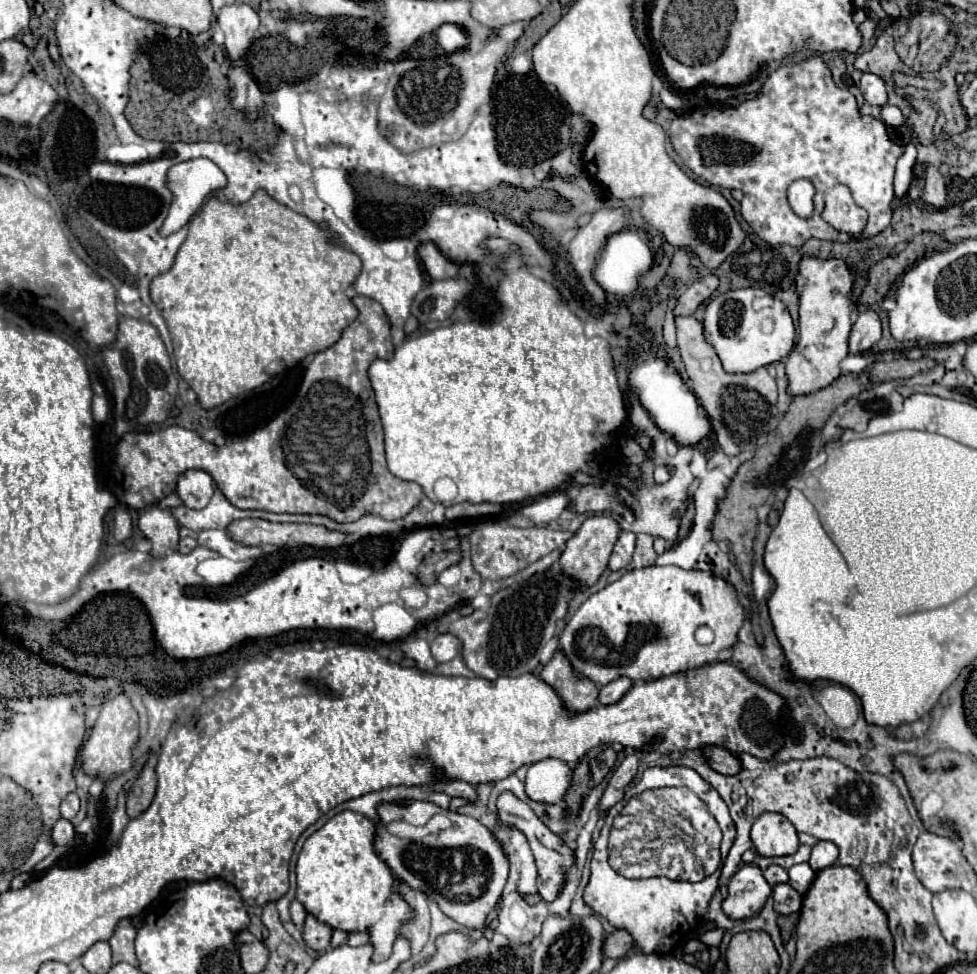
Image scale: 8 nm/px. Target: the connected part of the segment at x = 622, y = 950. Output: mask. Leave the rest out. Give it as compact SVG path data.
M616 930L614 934L606 936L604 954L608 958L624 958L632 950L632 946L634 946L632 936L626 930Z

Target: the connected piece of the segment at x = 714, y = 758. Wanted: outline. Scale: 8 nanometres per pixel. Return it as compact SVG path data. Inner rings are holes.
M704 746L702 748L702 754L708 762L708 766L720 774L728 774L728 776L734 776L740 772L740 762L738 758L728 752L726 748L720 748L720 746Z

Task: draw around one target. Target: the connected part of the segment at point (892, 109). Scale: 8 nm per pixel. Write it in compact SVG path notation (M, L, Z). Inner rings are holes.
M886 104L886 106L882 108L882 112L880 112L880 120L882 120L886 126L896 128L896 126L900 126L900 124L904 122L904 114L902 114L896 106Z

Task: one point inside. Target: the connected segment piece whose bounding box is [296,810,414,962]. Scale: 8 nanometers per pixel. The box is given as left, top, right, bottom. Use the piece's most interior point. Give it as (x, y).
(342, 881)

